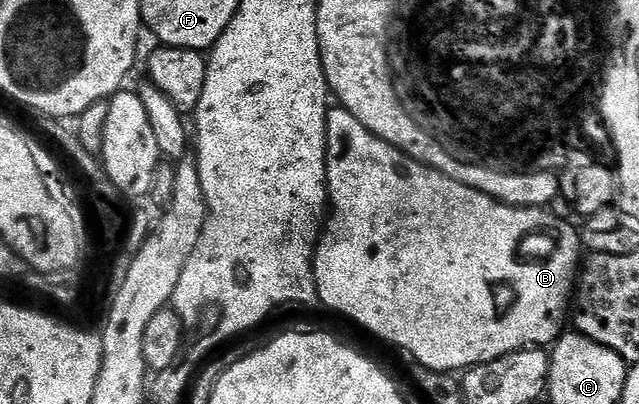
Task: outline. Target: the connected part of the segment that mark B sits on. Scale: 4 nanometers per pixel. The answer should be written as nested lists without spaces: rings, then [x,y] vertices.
[[[333,106],[326,121],[326,177],[328,178],[328,202],[330,214],[322,228],[319,243],[316,245],[314,270],[316,272],[316,293],[319,302],[325,303],[332,311],[353,319],[360,327],[365,327],[372,335],[409,351],[422,367],[435,371],[460,373],[479,363],[489,363],[498,357],[508,355],[511,351],[522,351],[525,347],[543,348],[560,338],[565,330],[564,314],[569,314],[570,300],[574,295],[574,284],[582,266],[582,235],[564,219],[551,215],[551,210],[542,207],[511,207],[499,203],[494,197],[478,189],[470,189],[454,177],[446,177],[433,167],[412,159],[394,145],[382,141],[354,113],[345,107]]]

